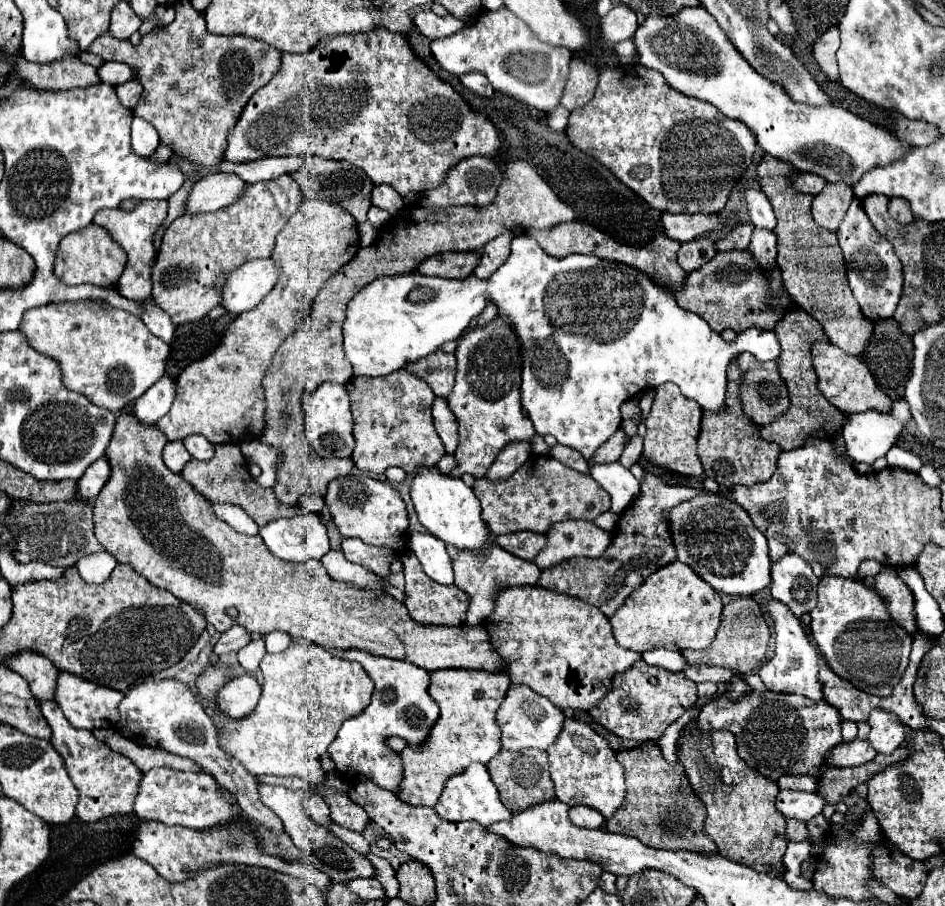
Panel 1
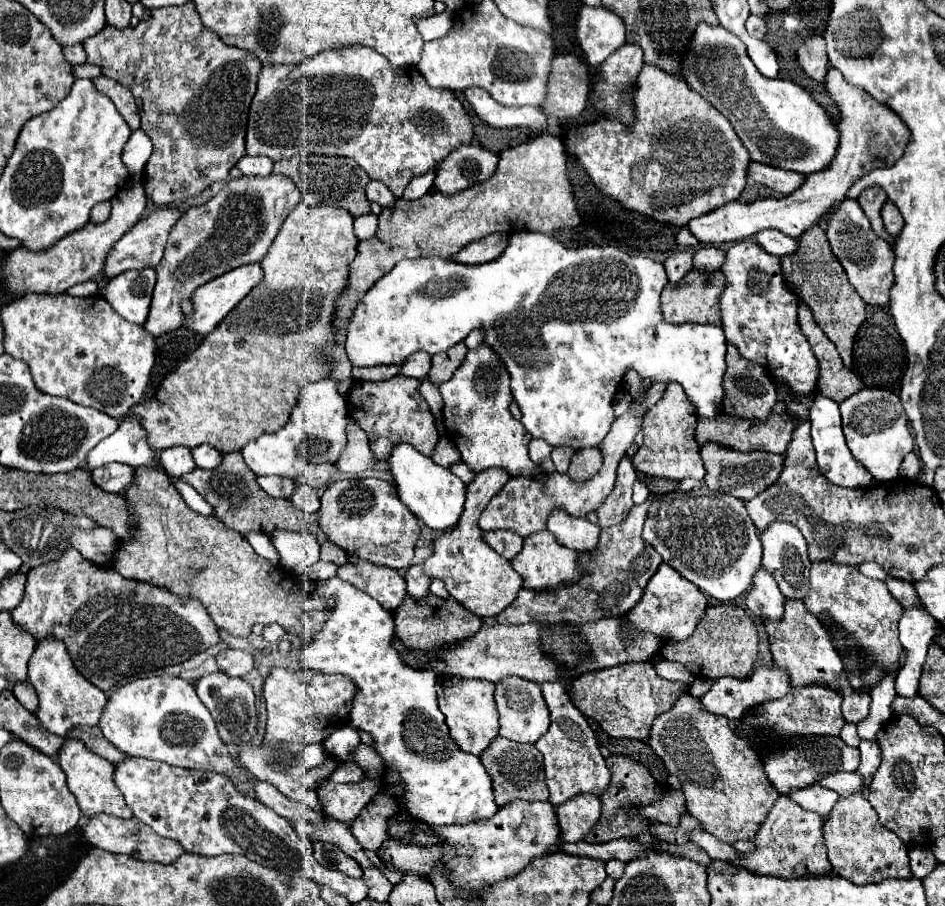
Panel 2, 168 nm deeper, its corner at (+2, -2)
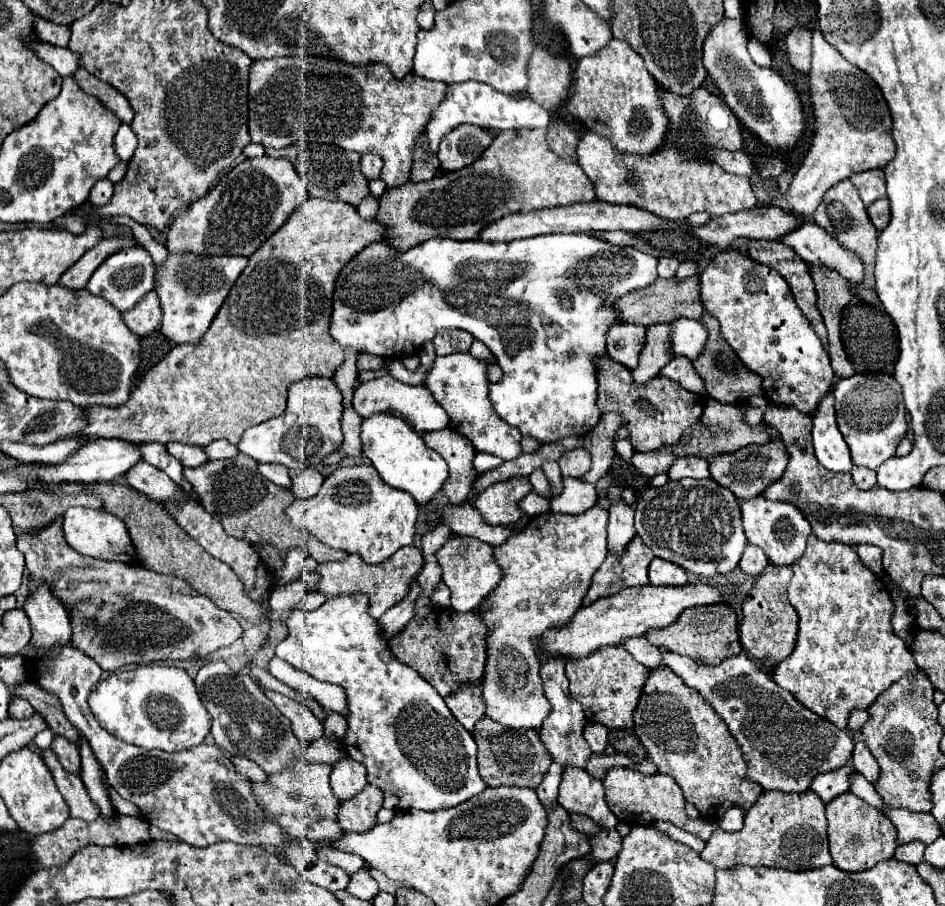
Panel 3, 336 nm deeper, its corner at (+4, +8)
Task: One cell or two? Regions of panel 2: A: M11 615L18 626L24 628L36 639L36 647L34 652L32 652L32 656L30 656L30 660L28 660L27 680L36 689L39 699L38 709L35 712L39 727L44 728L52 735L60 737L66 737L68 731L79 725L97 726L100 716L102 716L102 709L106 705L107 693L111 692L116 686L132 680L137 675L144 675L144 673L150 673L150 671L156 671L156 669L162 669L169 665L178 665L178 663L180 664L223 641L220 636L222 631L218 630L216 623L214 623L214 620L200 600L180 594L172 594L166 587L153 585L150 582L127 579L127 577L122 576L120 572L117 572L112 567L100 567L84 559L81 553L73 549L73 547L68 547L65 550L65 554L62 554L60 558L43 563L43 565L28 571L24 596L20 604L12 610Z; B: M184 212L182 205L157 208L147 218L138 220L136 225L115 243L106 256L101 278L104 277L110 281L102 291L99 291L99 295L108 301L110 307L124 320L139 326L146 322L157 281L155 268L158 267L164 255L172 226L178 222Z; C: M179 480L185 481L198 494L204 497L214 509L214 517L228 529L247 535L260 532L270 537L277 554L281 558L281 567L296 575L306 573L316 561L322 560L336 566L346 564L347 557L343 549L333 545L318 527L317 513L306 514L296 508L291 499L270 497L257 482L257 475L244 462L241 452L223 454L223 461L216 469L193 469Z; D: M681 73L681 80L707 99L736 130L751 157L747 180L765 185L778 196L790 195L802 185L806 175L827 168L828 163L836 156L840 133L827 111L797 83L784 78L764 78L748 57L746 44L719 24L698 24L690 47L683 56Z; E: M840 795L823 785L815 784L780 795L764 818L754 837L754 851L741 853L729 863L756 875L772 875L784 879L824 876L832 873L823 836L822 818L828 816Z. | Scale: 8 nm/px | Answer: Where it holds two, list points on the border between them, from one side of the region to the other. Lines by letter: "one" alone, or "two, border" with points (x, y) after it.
A: two, border (36, 642), (46, 636), (57, 637), (65, 645), (73, 666), (85, 678), (106, 693)
B: two, border (154, 268), (150, 266), (131, 268), (119, 272), (109, 279)
C: two, border (269, 536), (278, 529), (283, 531), (310, 532), (319, 544), (320, 559)
D: two, border (751, 161), (764, 162), (771, 166), (795, 170), (804, 176)
E: two, border (786, 796), (799, 806), (817, 812), (822, 817)

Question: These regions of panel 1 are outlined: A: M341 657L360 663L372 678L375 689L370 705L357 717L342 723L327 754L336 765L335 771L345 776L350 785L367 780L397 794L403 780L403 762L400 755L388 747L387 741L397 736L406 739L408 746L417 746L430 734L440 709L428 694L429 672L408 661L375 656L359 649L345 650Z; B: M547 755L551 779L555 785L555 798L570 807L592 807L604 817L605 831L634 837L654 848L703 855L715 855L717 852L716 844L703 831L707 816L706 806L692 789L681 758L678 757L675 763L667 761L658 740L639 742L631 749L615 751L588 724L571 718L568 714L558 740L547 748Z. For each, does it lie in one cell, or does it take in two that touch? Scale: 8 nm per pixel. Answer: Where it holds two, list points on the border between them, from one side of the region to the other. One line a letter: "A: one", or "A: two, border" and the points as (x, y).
A: one
B: two, border (617, 751), (615, 759), (622, 767), (625, 795), (618, 808), (605, 820)

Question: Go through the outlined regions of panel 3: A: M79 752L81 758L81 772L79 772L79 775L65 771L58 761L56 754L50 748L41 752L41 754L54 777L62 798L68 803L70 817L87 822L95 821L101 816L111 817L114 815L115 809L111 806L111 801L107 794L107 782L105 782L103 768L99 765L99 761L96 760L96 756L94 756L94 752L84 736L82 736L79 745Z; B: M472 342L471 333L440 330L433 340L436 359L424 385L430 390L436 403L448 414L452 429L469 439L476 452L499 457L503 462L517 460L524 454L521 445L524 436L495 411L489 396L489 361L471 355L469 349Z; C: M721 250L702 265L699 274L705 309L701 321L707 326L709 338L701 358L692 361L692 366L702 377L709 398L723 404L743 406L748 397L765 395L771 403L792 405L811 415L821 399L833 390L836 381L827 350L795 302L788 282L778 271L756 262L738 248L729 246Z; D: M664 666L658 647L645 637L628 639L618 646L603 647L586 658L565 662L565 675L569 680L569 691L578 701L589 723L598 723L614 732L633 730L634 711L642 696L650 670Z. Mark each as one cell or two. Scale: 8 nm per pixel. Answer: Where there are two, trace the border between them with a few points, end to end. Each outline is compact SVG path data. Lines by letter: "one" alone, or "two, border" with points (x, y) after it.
A: two, border (79, 775), (89, 792), (89, 796), (97, 804), (100, 816)
B: two, border (468, 352), (458, 351), (436, 356)
C: two, border (705, 312), (709, 312), (717, 320), (720, 335), (737, 356), (761, 378), (765, 394)
D: two, border (620, 646), (623, 646), (640, 663), (650, 669)

